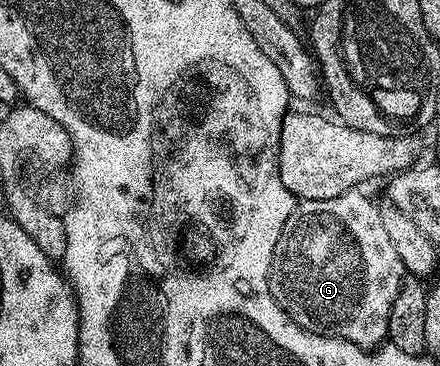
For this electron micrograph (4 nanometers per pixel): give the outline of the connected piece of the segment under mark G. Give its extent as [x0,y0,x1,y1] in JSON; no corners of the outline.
[269,189,407,349]

